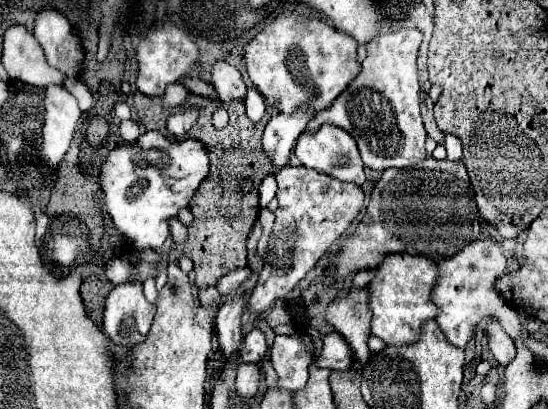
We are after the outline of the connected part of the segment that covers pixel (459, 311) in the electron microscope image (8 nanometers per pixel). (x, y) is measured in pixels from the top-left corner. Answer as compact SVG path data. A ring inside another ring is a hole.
M475 240L453 258L439 262L439 280L433 288L433 300L439 308L437 324L453 346L465 348L469 338L475 334L477 322L487 316L499 316L503 330L513 340L519 340L523 330L519 324L519 314L515 312L515 308L507 308L507 304L503 304L499 296L495 296L495 280L505 272L505 266L507 264L501 248L489 240Z

